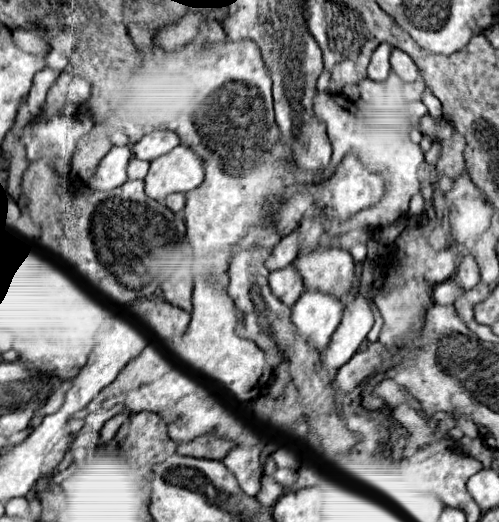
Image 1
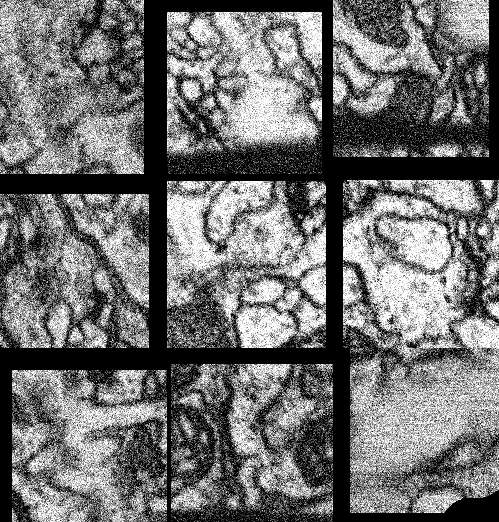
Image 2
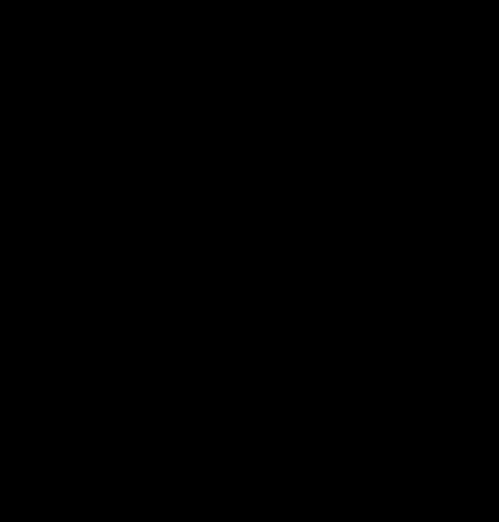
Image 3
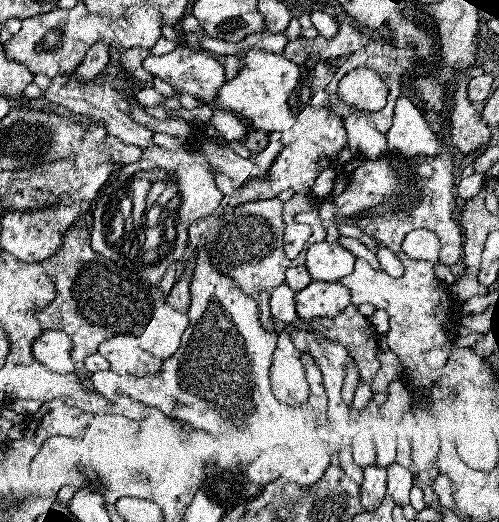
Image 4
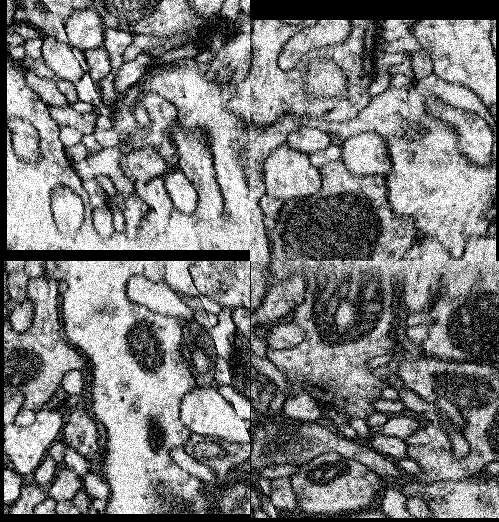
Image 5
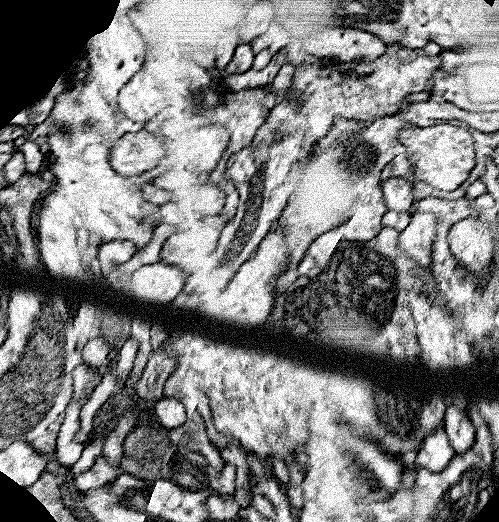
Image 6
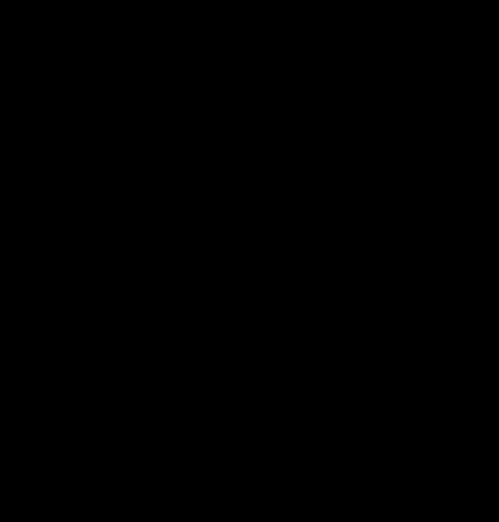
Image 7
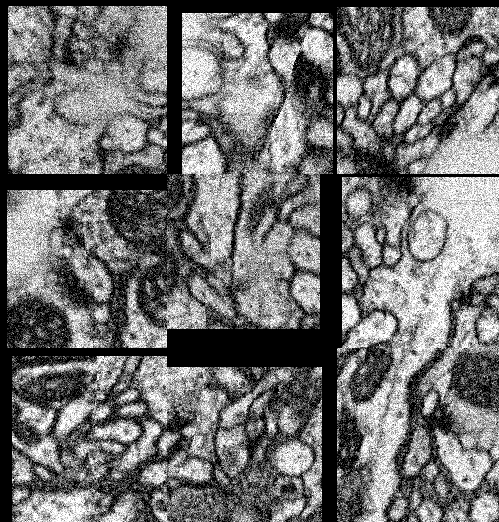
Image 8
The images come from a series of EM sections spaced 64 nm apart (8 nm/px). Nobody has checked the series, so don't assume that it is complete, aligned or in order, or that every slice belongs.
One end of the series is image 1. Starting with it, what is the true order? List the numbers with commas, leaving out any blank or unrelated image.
1, 6, 8, 5, 2, 4

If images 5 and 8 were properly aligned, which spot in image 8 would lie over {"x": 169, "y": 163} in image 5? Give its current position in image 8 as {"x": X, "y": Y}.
{"x": 291, "y": 210}

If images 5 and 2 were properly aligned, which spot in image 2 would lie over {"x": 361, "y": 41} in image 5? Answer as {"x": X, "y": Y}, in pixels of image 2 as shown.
{"x": 283, "y": 188}

